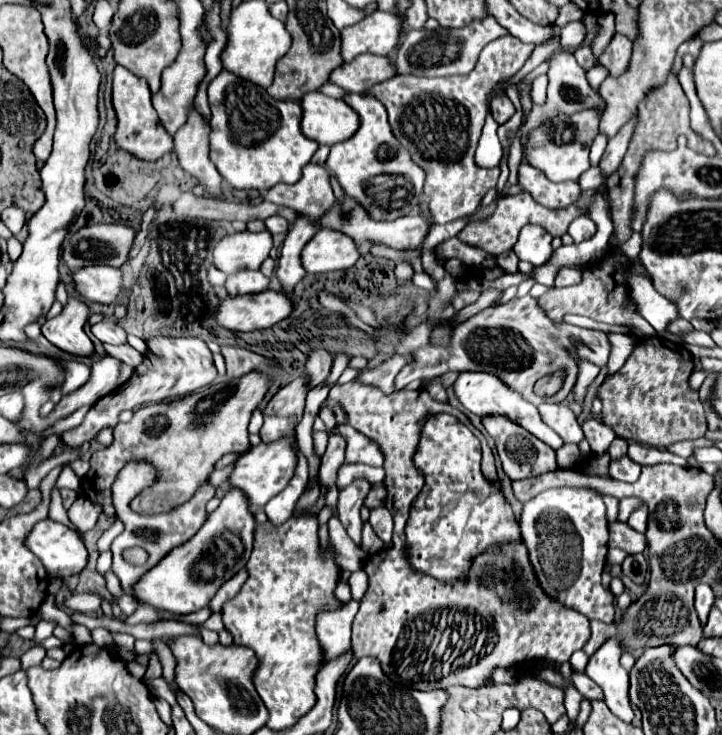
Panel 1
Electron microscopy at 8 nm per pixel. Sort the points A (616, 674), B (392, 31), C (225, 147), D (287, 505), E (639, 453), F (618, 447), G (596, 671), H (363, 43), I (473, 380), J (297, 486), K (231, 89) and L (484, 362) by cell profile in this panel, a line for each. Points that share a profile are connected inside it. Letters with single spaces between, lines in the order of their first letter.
A G
B H
C K
D J
E
F
I
L

